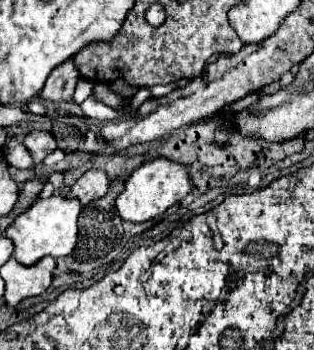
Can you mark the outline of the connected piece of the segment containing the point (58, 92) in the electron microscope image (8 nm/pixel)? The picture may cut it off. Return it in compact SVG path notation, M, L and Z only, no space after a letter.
M73 57L63 61L63 65L57 65L51 75L45 81L45 87L41 91L41 97L49 101L67 101L73 97L75 85L79 81L79 71L73 63Z

